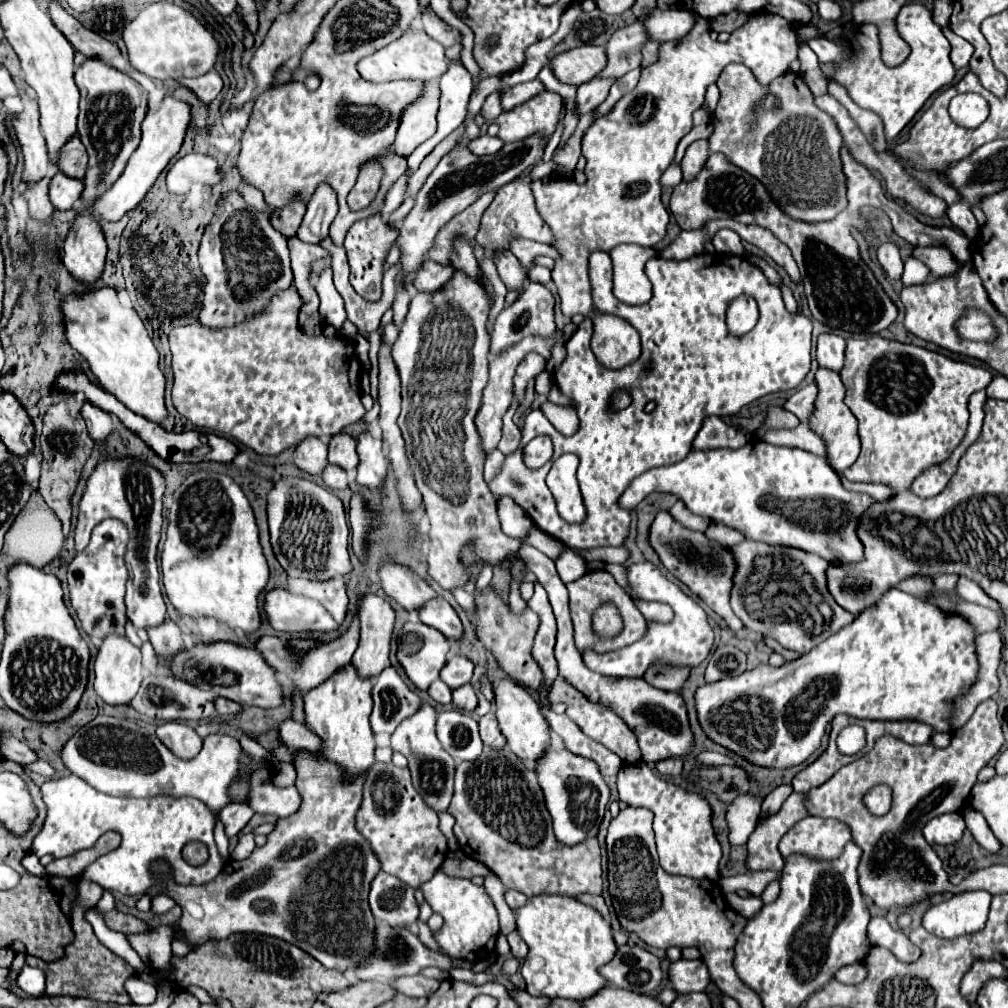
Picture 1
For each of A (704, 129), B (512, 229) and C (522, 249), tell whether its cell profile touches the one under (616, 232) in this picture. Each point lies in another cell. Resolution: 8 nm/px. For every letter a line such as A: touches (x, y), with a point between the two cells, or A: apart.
A: touches (678, 143)
B: touches (538, 213)
C: touches (555, 250)

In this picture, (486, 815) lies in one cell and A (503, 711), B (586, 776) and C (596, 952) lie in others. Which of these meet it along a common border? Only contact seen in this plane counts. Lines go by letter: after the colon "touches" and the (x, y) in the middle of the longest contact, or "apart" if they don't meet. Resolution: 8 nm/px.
A: touches (519, 758)
B: touches (551, 817)
C: touches (554, 893)

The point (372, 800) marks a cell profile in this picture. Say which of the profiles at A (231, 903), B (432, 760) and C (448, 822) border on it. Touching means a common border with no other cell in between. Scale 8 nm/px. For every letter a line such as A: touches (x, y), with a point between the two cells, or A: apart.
A: touches (358, 830)
B: touches (419, 793)
C: touches (442, 833)

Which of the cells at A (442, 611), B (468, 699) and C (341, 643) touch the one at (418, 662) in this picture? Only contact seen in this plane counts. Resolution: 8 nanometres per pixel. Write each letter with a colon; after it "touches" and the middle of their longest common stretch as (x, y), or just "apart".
A: touches (435, 628)
B: apart
C: apart

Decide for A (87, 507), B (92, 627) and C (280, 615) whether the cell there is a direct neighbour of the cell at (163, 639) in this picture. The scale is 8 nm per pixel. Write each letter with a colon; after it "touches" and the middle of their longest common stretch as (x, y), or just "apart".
A: touches (157, 626)
B: apart
C: apart

